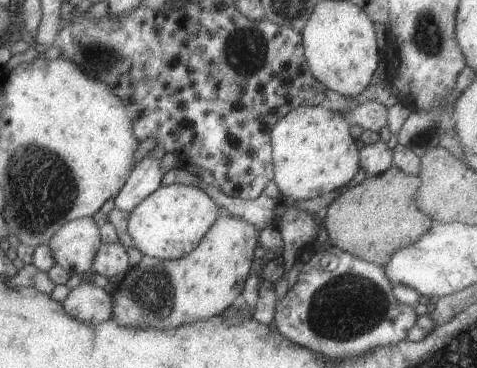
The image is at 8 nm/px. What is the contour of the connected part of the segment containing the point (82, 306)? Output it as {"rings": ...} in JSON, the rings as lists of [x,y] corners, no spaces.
{"rings":[[[230,215],[218,217],[204,233],[196,248],[187,255],[176,260],[160,260],[142,256],[139,265],[129,269],[121,282],[121,287],[111,295],[105,293],[101,288],[94,287],[93,284],[79,284],[76,288],[70,289],[68,296],[62,301],[63,311],[69,317],[87,325],[97,325],[113,318],[120,326],[156,330],[195,323],[218,316],[234,301],[240,299],[245,281],[249,277],[248,272],[250,265],[252,265],[254,249],[261,243],[258,240],[257,232],[258,230],[244,219]]]}

